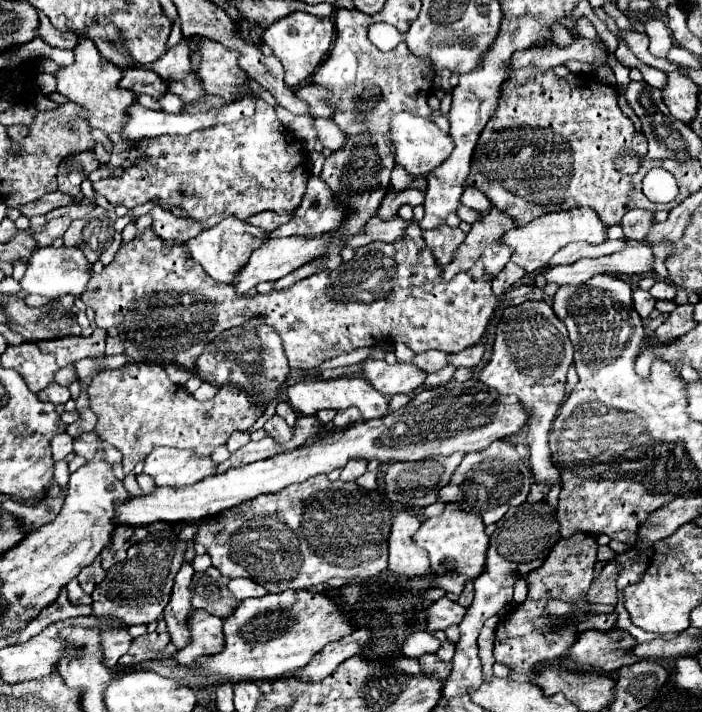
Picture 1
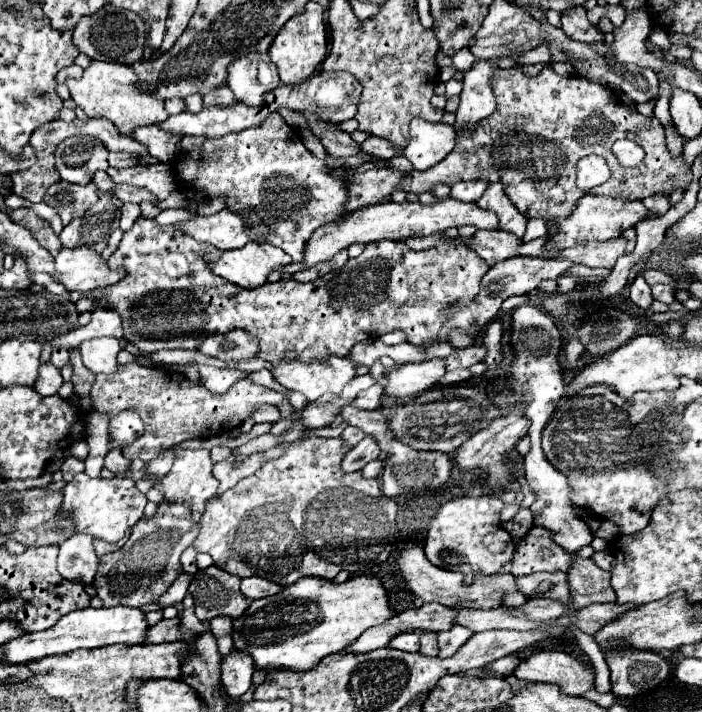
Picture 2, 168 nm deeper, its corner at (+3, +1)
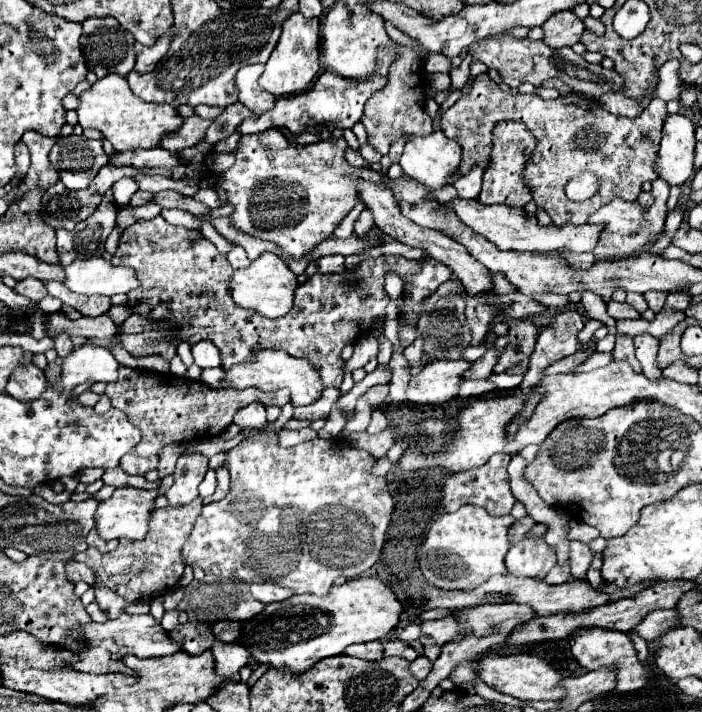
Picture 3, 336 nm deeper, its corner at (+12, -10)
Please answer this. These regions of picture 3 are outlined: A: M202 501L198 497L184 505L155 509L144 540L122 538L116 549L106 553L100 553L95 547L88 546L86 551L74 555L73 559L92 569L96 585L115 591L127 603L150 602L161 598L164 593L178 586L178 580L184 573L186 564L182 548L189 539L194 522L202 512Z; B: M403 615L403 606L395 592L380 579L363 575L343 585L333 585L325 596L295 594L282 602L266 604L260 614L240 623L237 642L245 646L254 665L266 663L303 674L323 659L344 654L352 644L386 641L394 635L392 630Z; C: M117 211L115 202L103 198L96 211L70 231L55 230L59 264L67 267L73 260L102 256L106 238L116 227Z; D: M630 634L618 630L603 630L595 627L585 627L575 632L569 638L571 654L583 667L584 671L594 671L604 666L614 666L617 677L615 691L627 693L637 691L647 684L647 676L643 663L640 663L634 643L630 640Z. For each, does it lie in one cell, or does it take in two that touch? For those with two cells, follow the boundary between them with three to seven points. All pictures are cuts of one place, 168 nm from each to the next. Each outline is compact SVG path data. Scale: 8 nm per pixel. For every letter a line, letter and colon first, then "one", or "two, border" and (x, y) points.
A: one
B: one
C: one
D: one

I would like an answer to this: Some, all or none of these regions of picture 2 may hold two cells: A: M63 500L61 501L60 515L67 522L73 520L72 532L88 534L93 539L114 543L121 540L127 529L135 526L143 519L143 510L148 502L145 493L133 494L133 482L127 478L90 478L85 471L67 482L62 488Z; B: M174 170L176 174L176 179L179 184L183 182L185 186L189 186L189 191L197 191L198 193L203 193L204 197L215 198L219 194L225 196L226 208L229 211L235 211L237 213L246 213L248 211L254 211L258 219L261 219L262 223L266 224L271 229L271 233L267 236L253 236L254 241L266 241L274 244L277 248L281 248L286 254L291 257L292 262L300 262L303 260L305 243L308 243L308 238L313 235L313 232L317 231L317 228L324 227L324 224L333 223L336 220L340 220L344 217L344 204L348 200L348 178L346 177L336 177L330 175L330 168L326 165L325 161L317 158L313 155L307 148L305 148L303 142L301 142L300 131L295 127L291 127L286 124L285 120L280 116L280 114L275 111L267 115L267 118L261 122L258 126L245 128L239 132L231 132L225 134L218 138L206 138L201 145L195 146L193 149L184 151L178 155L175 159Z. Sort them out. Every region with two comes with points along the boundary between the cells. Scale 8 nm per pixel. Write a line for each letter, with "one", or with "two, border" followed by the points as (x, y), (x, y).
A: one
B: one

